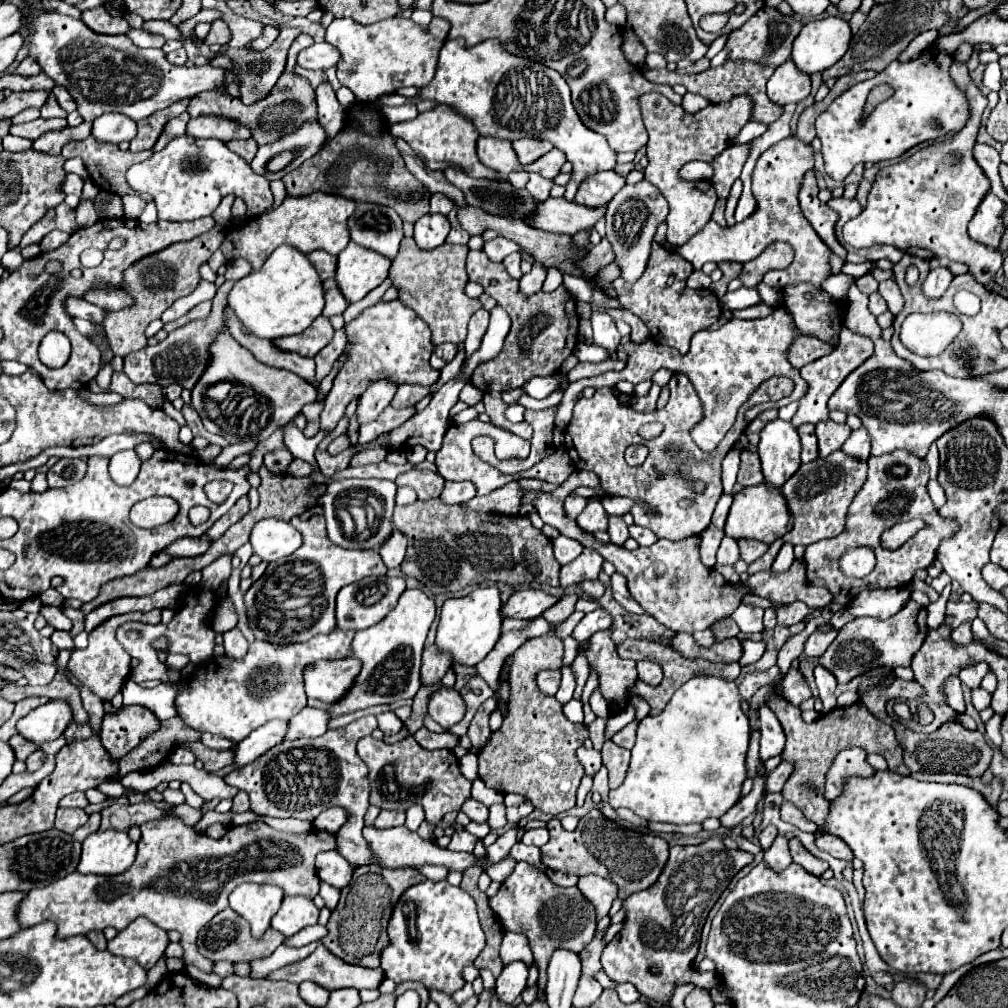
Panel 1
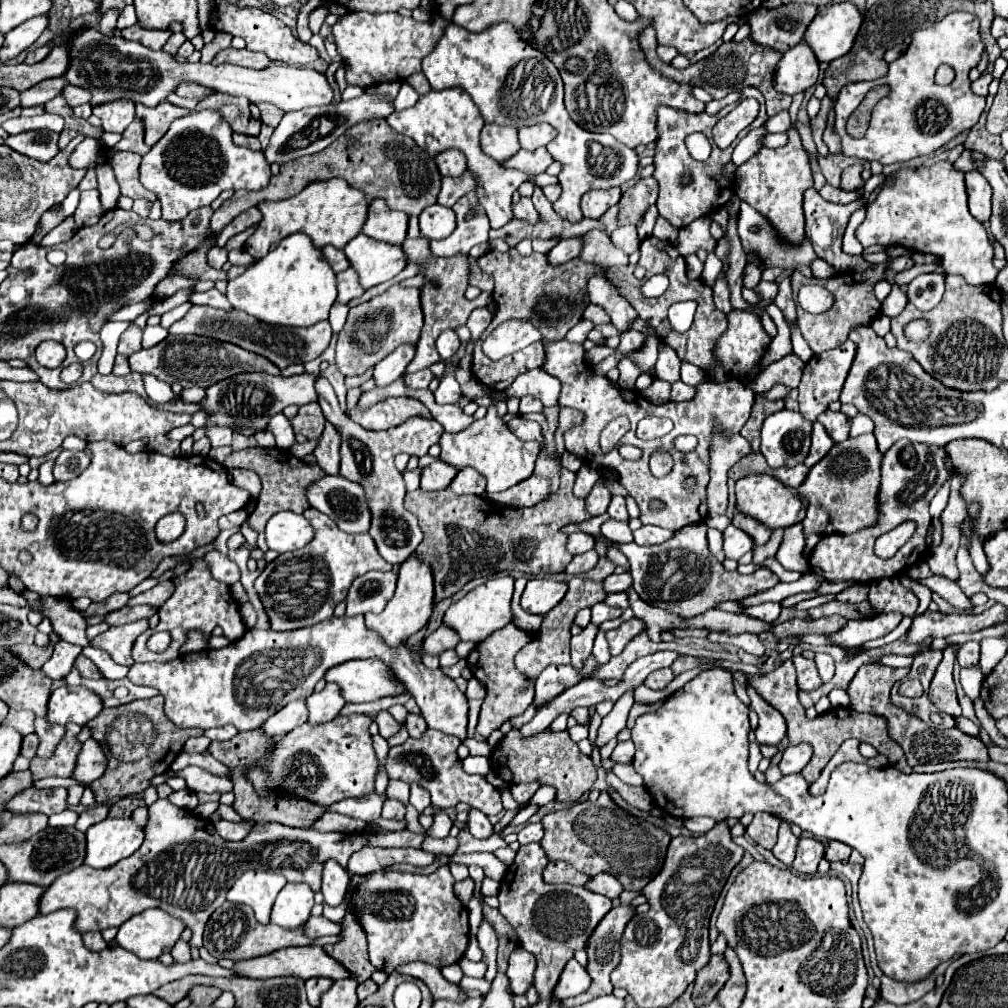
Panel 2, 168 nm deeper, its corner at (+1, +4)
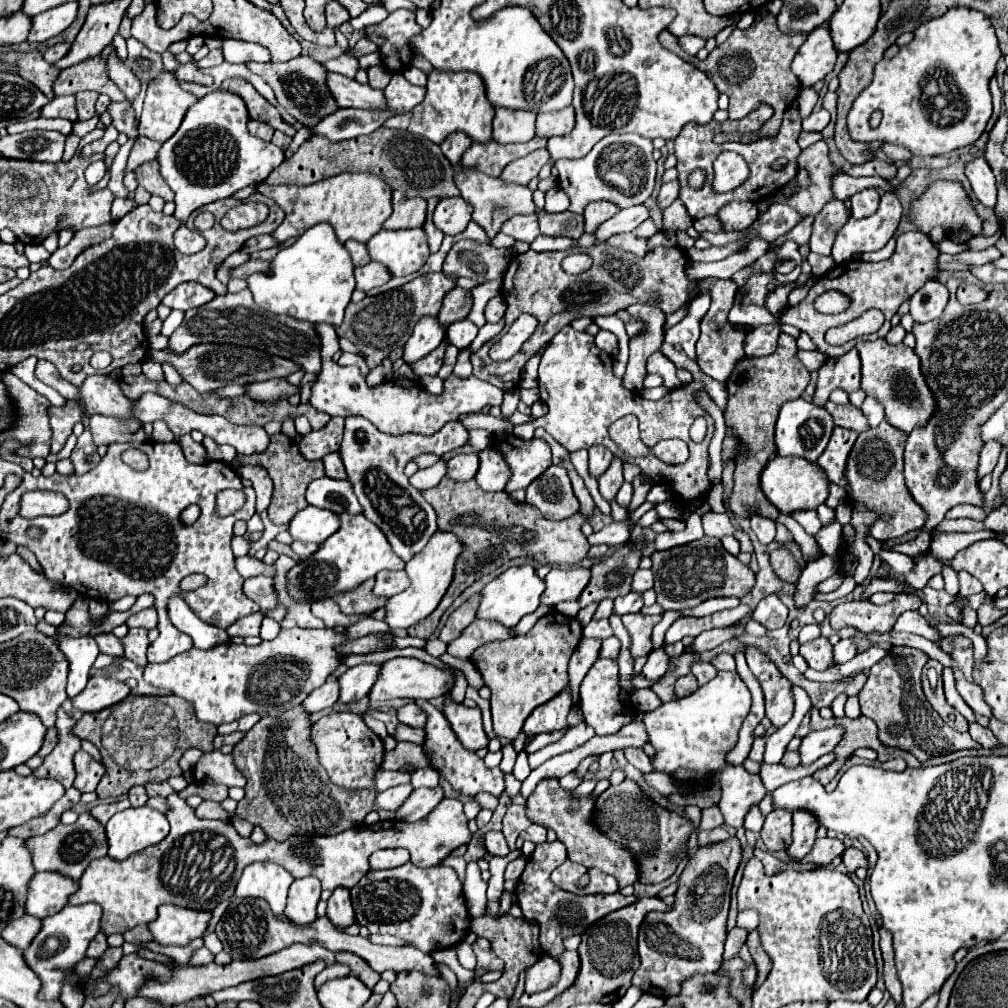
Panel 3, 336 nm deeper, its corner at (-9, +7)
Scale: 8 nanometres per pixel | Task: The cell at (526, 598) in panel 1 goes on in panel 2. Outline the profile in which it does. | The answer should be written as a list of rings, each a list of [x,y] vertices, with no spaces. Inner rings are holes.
[[[532,578],[522,594],[522,608],[532,614],[550,612],[566,594],[568,584],[550,578]]]

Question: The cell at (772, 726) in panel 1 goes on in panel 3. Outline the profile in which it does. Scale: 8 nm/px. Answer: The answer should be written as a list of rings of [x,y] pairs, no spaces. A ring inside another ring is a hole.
[[[746,647],[746,661],[748,661],[748,667],[750,671],[754,673],[754,677],[760,681],[760,687],[764,691],[764,699],[766,699],[766,717],[772,721],[772,725],[776,729],[784,727],[790,719],[792,719],[792,713],[794,713],[794,699],[792,699],[792,683],[774,667],[774,663],[756,647]]]

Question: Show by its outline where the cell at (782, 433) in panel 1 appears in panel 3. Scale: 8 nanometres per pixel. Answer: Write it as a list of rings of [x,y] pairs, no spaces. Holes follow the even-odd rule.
[[[804,399],[788,401],[782,405],[780,415],[778,415],[778,423],[776,423],[776,435],[774,435],[776,453],[782,457],[788,457],[788,455],[802,457],[810,463],[816,463],[816,459],[822,455],[822,451],[828,445],[832,429],[834,429],[832,417],[828,415],[828,411],[824,407],[816,407]]]

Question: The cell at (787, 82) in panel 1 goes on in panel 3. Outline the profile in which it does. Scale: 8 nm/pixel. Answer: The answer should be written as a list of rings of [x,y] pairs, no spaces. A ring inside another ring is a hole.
[[[820,25],[806,37],[790,69],[798,77],[802,87],[812,87],[834,69],[834,63],[836,63],[836,49],[828,25]]]

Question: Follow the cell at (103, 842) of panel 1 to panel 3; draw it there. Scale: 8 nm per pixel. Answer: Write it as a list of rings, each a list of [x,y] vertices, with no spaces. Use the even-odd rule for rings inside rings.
[[[130,807],[116,813],[106,823],[108,837],[108,857],[124,861],[132,853],[138,853],[150,845],[162,841],[170,831],[168,819],[164,813],[150,807]]]

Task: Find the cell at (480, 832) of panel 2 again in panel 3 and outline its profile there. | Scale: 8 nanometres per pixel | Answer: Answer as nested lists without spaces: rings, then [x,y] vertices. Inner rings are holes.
[[[488,831],[486,833],[486,849],[494,855],[508,855],[510,853],[502,831]]]

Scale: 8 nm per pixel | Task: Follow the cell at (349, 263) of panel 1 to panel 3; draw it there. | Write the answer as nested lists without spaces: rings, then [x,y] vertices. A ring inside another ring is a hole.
[[[422,229],[378,231],[366,243],[366,247],[372,261],[382,263],[392,273],[392,277],[416,273],[430,255]]]

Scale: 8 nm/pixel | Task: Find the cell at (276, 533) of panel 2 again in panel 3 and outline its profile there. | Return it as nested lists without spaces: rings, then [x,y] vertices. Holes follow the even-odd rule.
[[[308,505],[288,523],[288,533],[294,541],[304,543],[322,543],[340,527],[338,515],[328,509],[318,509]]]

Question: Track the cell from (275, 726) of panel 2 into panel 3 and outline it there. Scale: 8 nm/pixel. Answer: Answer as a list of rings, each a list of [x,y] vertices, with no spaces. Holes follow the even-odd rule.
[[[324,683],[322,687],[314,689],[304,701],[302,701],[302,709],[310,715],[316,715],[328,707],[332,707],[338,699],[338,683]]]

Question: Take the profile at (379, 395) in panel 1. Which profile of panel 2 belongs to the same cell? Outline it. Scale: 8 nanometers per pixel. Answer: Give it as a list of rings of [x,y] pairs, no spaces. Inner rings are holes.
[[[400,344],[390,356],[386,356],[384,360],[380,360],[374,368],[374,380],[376,386],[388,386],[394,380],[398,380],[406,366],[412,362],[416,354],[416,346],[414,344]]]

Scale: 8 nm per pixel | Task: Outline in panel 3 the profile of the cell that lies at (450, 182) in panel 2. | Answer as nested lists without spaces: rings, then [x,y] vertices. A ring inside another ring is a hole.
[[[534,137],[532,141],[520,145],[498,145],[496,141],[490,141],[486,145],[472,143],[472,147],[462,155],[462,167],[498,177],[510,161],[524,157],[540,147],[546,147],[546,139],[542,137]]]

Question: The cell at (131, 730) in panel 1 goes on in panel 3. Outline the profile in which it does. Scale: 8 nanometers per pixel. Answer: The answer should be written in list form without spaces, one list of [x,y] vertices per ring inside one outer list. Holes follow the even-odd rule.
[[[78,751],[74,757],[74,767],[76,767],[74,787],[78,787],[82,793],[94,791],[96,785],[100,783],[100,777],[104,775],[104,765],[98,763],[86,751]]]

